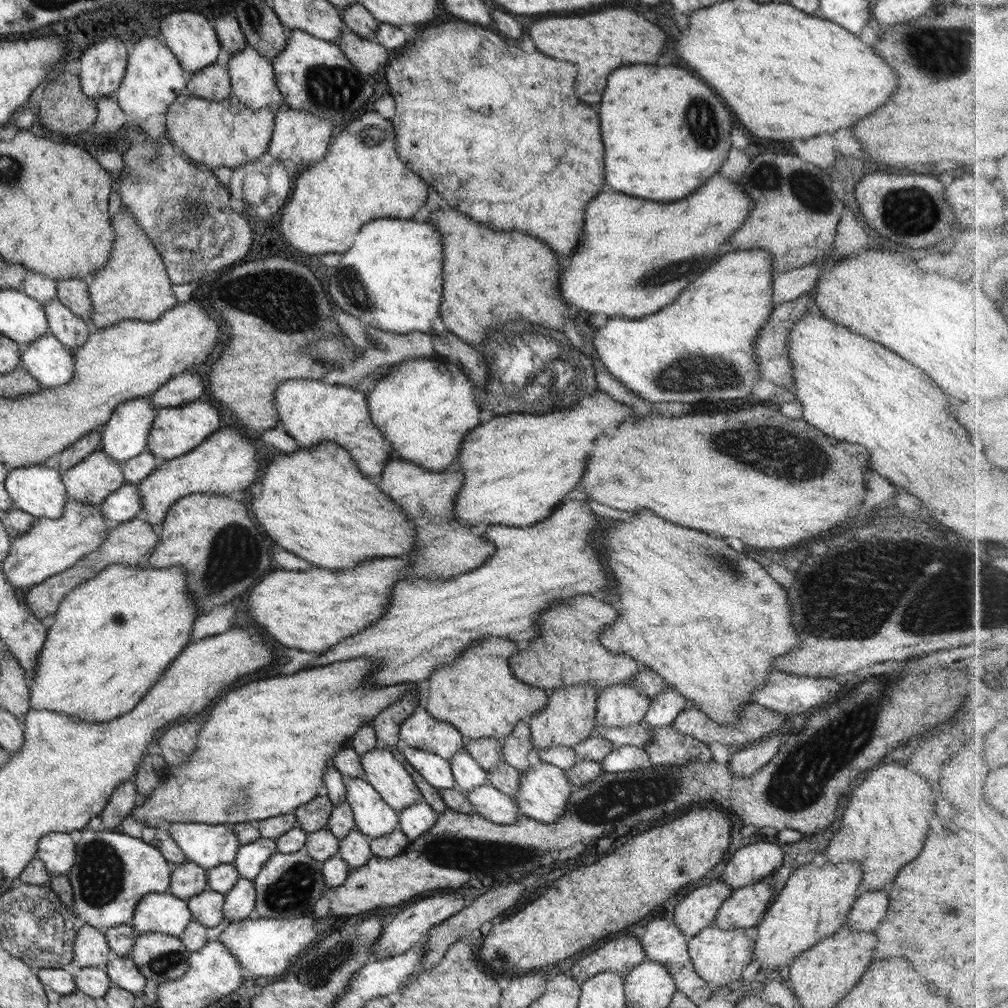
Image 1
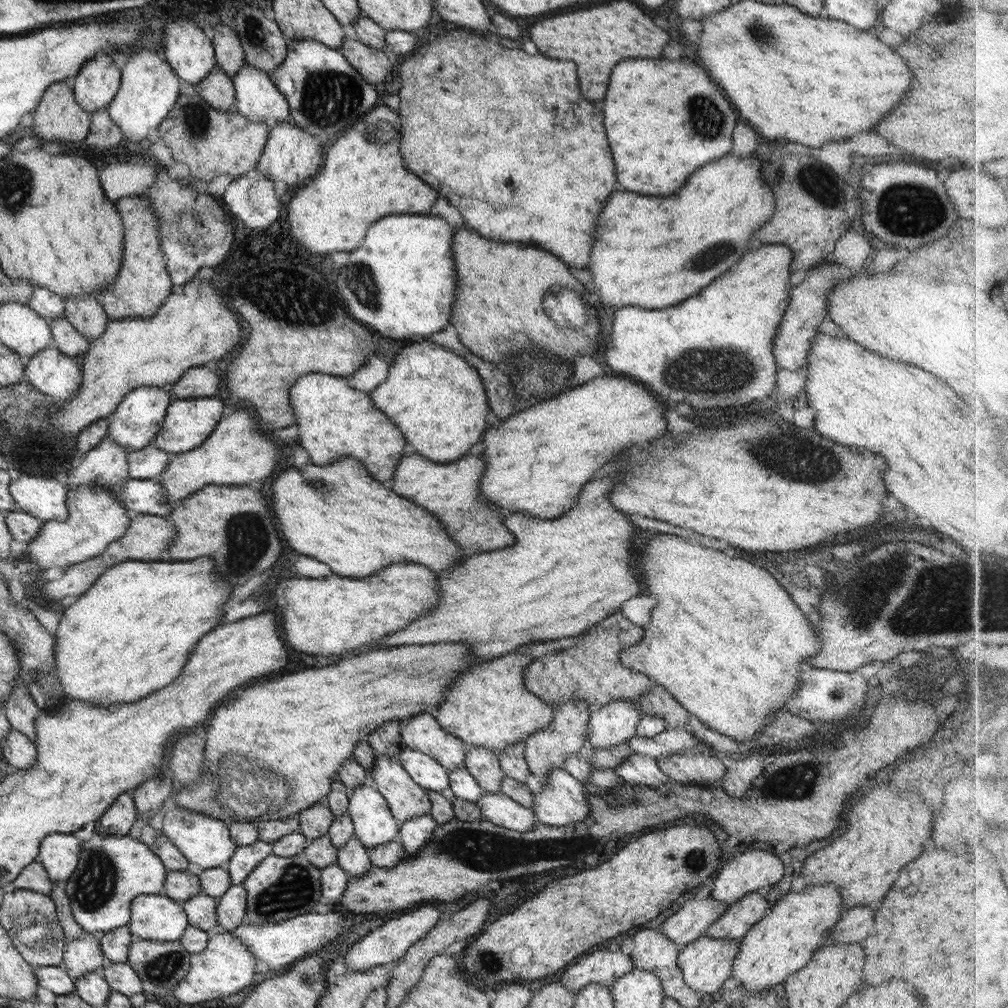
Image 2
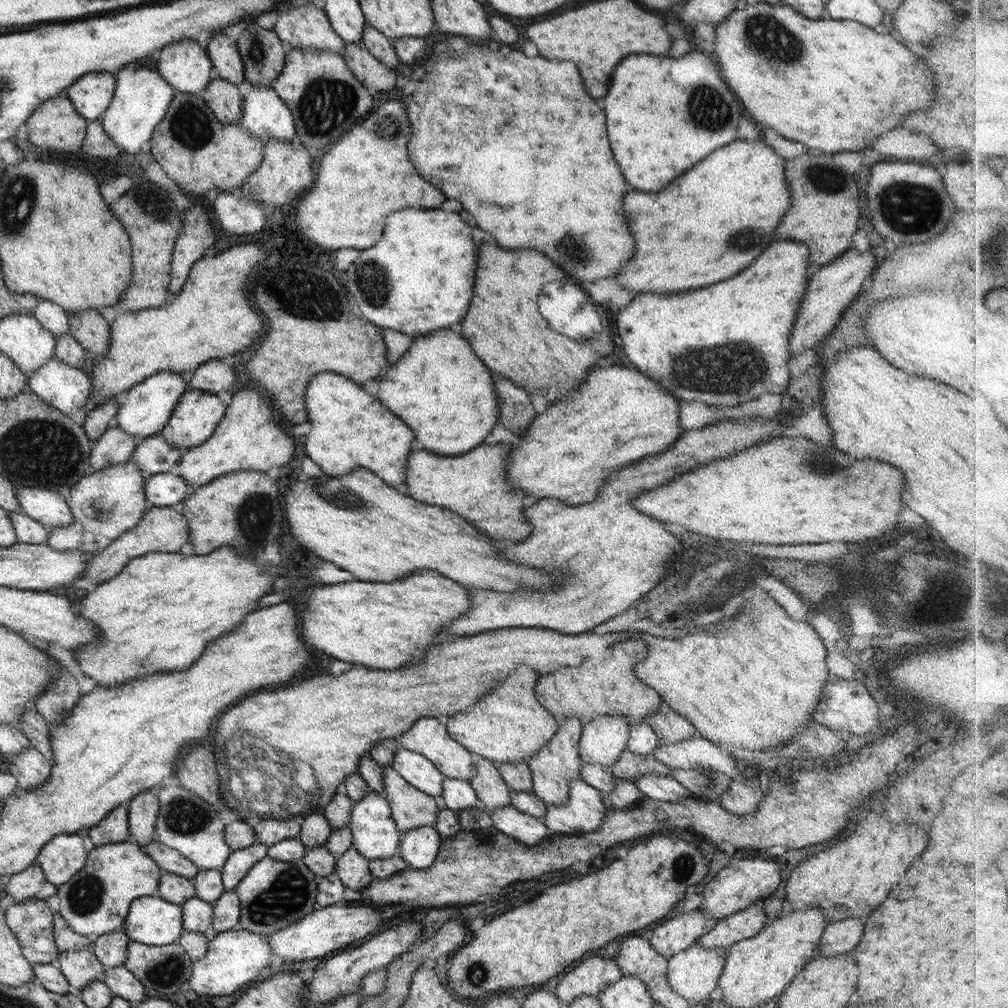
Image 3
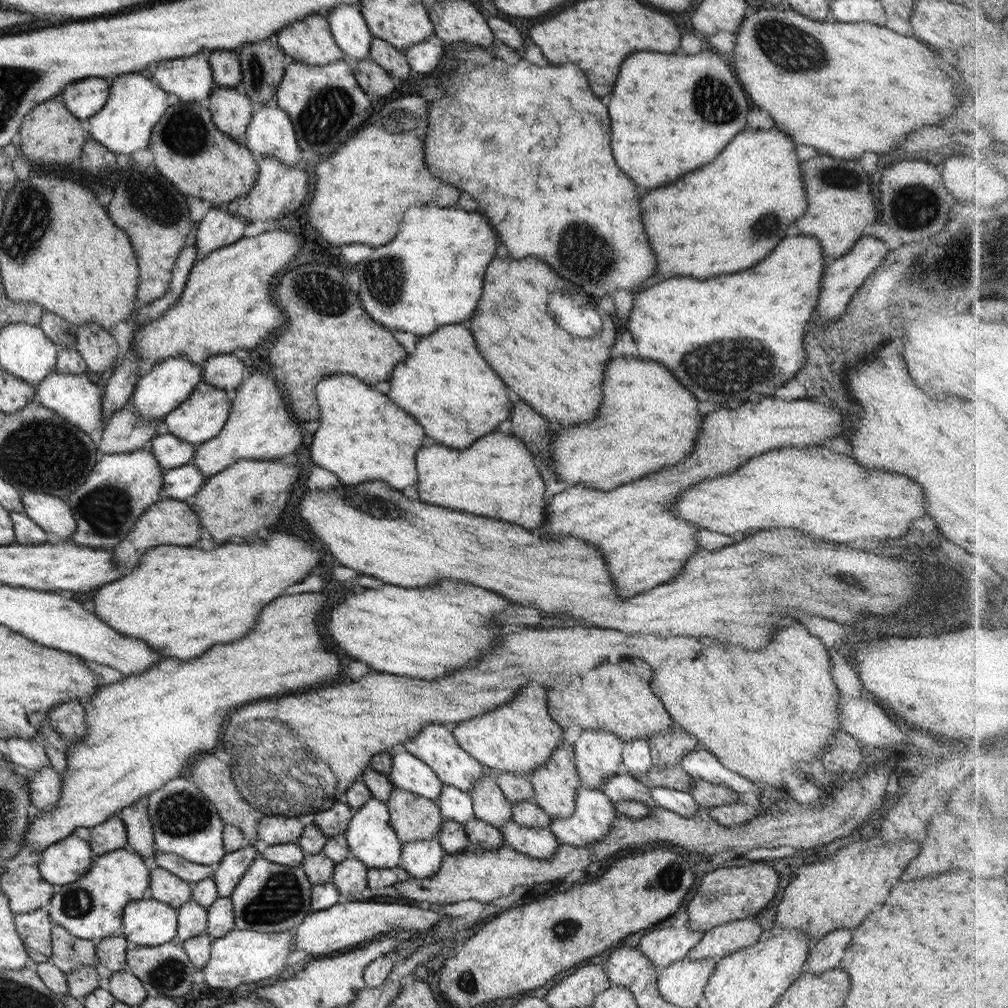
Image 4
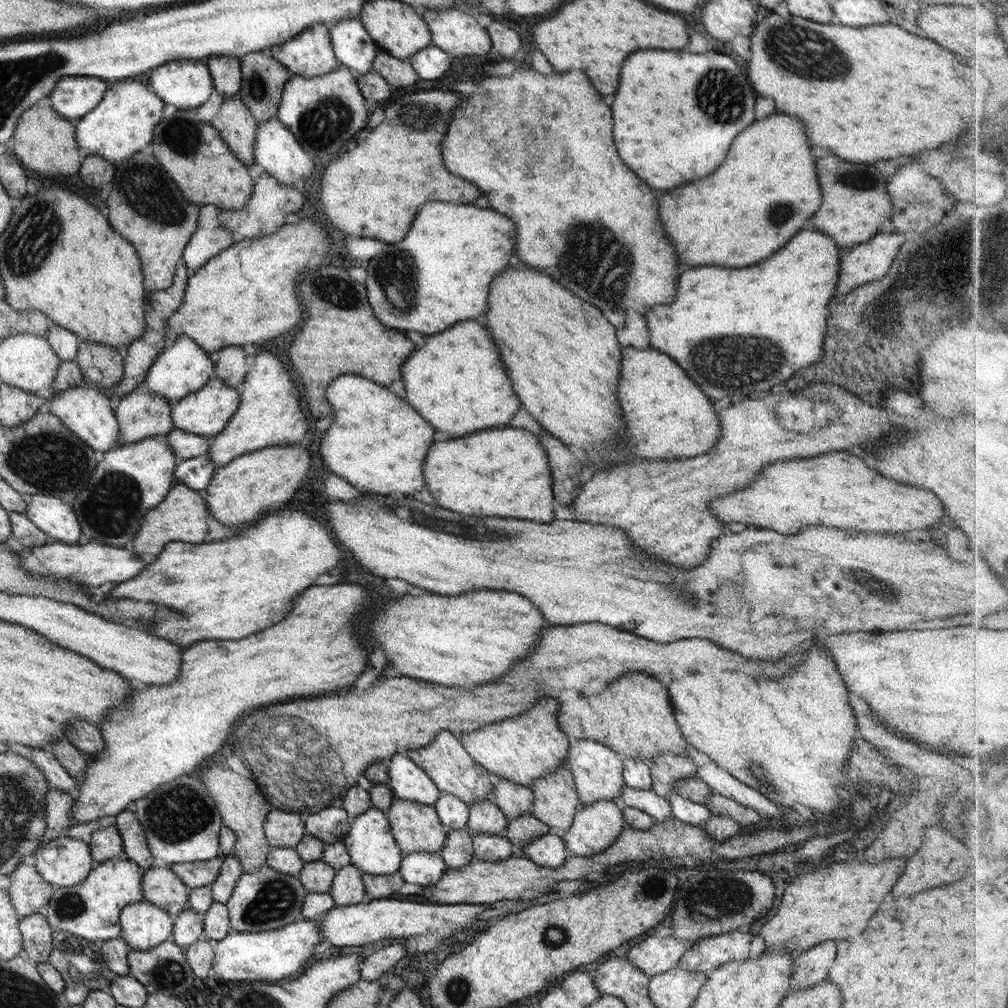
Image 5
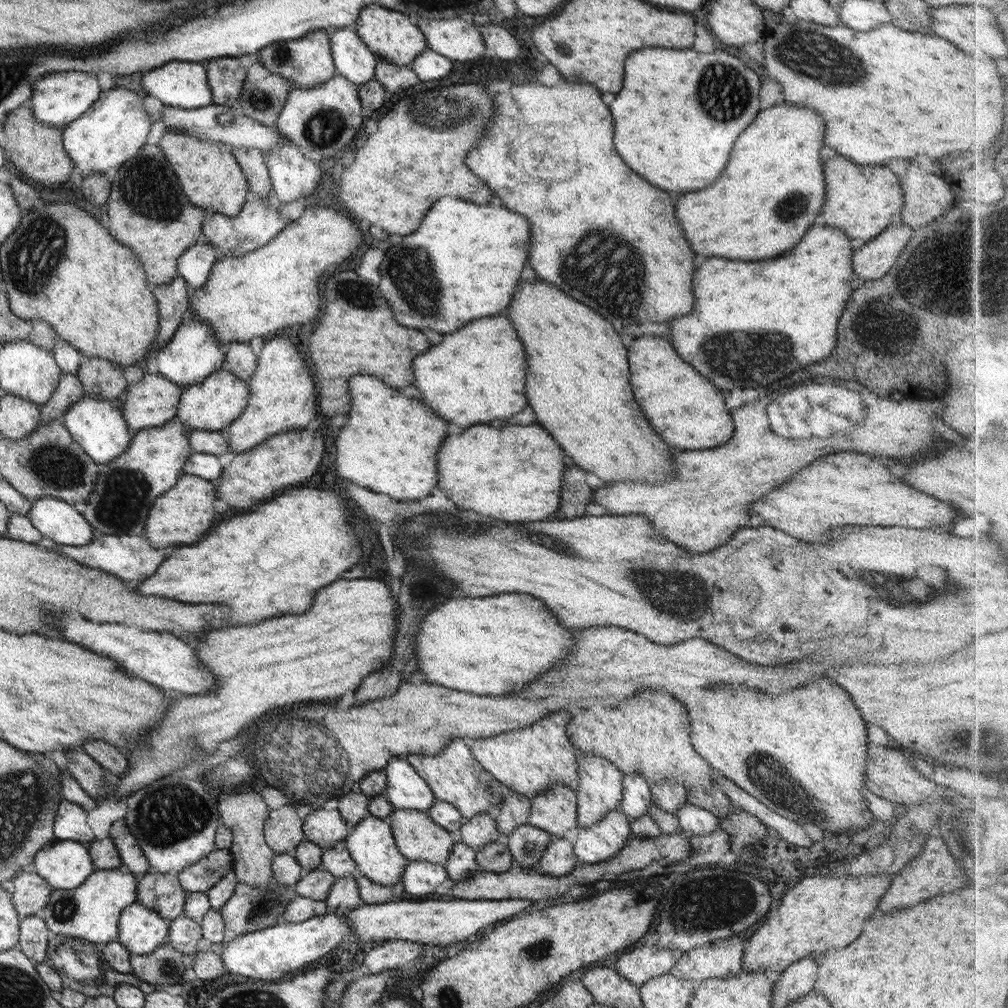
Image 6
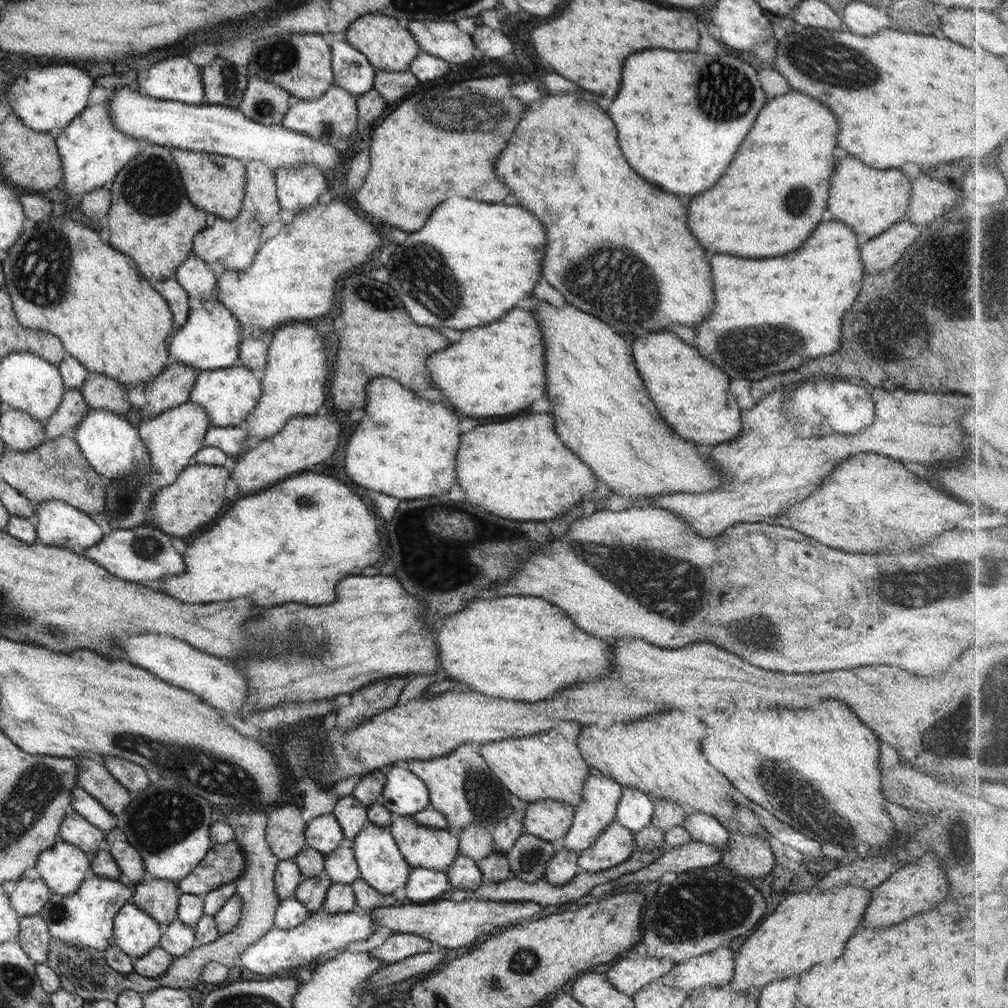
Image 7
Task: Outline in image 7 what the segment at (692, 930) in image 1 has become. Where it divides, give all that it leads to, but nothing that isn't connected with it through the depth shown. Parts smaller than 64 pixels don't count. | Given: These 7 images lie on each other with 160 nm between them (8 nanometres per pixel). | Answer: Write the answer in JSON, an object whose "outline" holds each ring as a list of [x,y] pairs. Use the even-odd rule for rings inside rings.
{"outline":[[[625,955],[624,960],[614,964],[604,975],[616,990],[632,996],[647,984],[668,974],[674,965],[675,963],[669,958],[654,958],[652,956],[628,958]]]}

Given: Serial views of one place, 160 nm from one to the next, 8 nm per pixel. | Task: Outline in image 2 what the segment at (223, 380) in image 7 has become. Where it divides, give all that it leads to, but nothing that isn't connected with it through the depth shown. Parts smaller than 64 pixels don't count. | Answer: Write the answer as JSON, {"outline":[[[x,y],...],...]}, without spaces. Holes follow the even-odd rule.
{"outline":[[[218,396],[195,399],[179,399],[173,397],[166,409],[163,425],[160,427],[158,436],[155,437],[152,444],[174,455],[194,450],[216,428],[216,425],[223,417],[222,410],[224,409],[222,399]]]}

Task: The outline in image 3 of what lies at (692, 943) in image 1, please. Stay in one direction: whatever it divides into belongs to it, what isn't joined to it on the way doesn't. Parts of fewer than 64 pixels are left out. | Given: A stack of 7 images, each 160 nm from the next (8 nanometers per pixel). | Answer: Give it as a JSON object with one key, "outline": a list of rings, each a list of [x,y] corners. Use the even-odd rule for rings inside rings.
{"outline":[[[696,942],[671,956],[667,960],[670,988],[691,1004],[707,1003],[709,994],[717,987],[729,948],[706,950]]]}

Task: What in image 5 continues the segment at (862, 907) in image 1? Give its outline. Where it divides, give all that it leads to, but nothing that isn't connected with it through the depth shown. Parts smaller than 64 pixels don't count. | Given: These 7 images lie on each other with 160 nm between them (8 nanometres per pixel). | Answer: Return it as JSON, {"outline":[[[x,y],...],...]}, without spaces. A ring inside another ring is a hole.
{"outline":[[[828,940],[795,956],[791,968],[789,991],[808,988],[822,982],[836,958],[836,942]]]}

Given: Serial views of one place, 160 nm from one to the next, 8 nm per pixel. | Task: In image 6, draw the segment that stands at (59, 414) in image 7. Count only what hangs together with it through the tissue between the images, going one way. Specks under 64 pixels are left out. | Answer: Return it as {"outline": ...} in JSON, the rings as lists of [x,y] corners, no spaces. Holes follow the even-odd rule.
{"outline":[[[63,372],[59,385],[50,400],[40,406],[43,422],[48,423],[53,420],[60,420],[60,416],[64,416],[65,412],[73,404],[82,400],[84,396],[83,384],[80,382],[78,375],[73,372]]]}

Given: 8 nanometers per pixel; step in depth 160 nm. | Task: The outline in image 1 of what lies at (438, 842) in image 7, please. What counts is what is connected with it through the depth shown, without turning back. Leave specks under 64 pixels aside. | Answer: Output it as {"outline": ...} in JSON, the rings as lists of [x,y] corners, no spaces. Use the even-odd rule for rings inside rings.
{"outline":[[[368,750],[360,757],[360,762],[365,772],[365,781],[371,784],[393,809],[400,811],[402,808],[424,801],[408,768],[394,756],[392,750]]]}

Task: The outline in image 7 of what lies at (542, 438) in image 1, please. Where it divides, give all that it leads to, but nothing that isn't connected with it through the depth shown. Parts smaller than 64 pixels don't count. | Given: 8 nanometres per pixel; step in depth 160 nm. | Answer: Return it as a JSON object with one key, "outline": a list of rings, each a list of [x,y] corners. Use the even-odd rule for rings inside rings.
{"outline":[[[652,332],[634,339],[632,356],[652,402],[676,434],[706,449],[740,434],[740,406],[730,392],[728,374],[712,366],[694,346],[682,342],[674,332]]]}

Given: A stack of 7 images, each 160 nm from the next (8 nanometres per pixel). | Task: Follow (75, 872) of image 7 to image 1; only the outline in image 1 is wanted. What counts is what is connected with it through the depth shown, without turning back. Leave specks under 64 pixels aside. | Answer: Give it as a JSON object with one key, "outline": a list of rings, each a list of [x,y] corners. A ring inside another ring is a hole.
{"outline":[[[48,833],[38,844],[36,858],[43,861],[51,876],[71,873],[75,866],[77,846],[70,833]]]}

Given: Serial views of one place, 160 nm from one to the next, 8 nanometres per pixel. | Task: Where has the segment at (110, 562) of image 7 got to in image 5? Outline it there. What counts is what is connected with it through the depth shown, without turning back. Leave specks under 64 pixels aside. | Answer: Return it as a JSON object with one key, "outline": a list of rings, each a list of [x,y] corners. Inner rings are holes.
{"outline":[[[86,539],[76,544],[68,544],[61,541],[49,541],[44,546],[32,547],[31,550],[22,550],[18,553],[21,565],[33,575],[47,577],[52,575],[57,579],[68,579],[80,583],[81,586],[102,586],[106,582],[130,581],[130,578],[139,576],[145,568],[146,563],[134,551],[126,547],[117,547],[108,543],[100,542],[98,539]]]}

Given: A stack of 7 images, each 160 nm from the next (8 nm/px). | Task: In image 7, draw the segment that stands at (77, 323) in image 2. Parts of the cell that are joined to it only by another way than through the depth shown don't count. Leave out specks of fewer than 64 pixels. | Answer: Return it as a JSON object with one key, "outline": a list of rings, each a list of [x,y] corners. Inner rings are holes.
{"outline":[[[89,372],[86,382],[80,386],[80,394],[84,397],[86,404],[92,410],[110,410],[114,414],[124,414],[124,416],[134,415],[136,408],[128,401],[129,387],[116,382],[113,378],[105,374]]]}

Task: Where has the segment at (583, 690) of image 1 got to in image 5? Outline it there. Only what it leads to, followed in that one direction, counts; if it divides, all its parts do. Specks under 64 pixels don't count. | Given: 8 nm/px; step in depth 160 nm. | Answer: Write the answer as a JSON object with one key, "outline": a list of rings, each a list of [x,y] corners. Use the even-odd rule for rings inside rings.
{"outline":[[[563,761],[556,772],[534,781],[531,789],[531,814],[547,824],[552,831],[568,832],[574,822],[574,815],[582,804],[567,761]]]}

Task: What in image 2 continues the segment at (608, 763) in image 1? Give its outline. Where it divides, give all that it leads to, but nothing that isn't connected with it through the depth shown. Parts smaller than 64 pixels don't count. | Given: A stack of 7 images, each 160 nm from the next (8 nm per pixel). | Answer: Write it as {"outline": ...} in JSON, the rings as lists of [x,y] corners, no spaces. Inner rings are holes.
{"outline":[[[636,753],[627,756],[627,759],[622,764],[617,764],[614,770],[623,778],[623,782],[638,786],[658,788],[661,784],[671,781],[653,758]]]}

